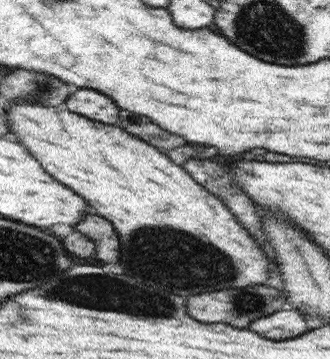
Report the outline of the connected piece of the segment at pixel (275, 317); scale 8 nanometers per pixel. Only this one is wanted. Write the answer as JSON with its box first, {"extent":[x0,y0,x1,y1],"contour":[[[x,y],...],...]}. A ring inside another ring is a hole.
{"extent":[250,309,308,341],"contour":[[[294,309],[278,311],[278,313],[272,313],[270,317],[260,317],[250,325],[250,329],[274,341],[282,341],[286,337],[298,337],[308,331],[306,319],[302,317],[302,313]]]}

